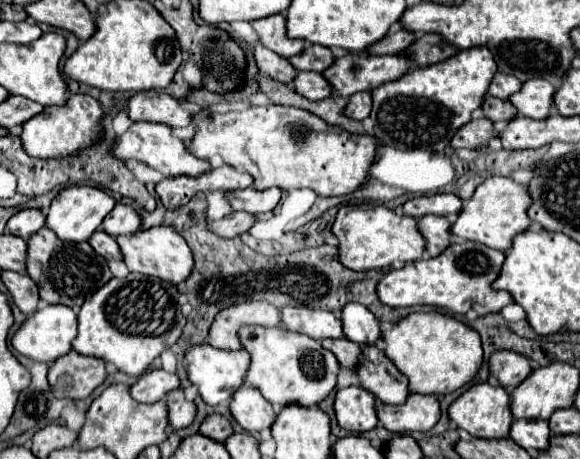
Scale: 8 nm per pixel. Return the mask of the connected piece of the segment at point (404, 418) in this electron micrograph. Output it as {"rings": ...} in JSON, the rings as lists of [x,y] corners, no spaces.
{"rings":[[[409,394],[407,402],[391,406],[377,400],[377,416],[379,424],[393,434],[405,432],[425,432],[433,428],[439,420],[439,400],[437,396],[427,394]]]}

